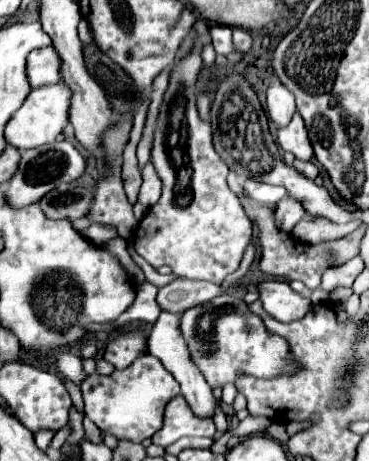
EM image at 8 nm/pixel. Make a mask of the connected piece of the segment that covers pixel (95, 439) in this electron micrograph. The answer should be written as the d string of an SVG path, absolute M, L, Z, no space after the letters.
M86 416L83 418L83 427L85 430L85 437L92 443L102 443L103 439L99 428Z

